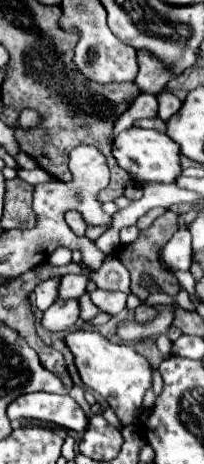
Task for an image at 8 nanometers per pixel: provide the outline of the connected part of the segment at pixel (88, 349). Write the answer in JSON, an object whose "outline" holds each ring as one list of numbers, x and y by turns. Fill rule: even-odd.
{"outline":[[75,329,73,333,67,333,65,345,73,353,75,367,79,371,81,381,89,389,93,389,95,393,105,397,105,401,109,401,109,405,117,413,123,427,133,423,135,413,141,409,143,393,151,387,149,361,143,355,139,355,137,351,133,351,131,347,113,343,113,341,105,339,101,333,91,331,91,329]]}

